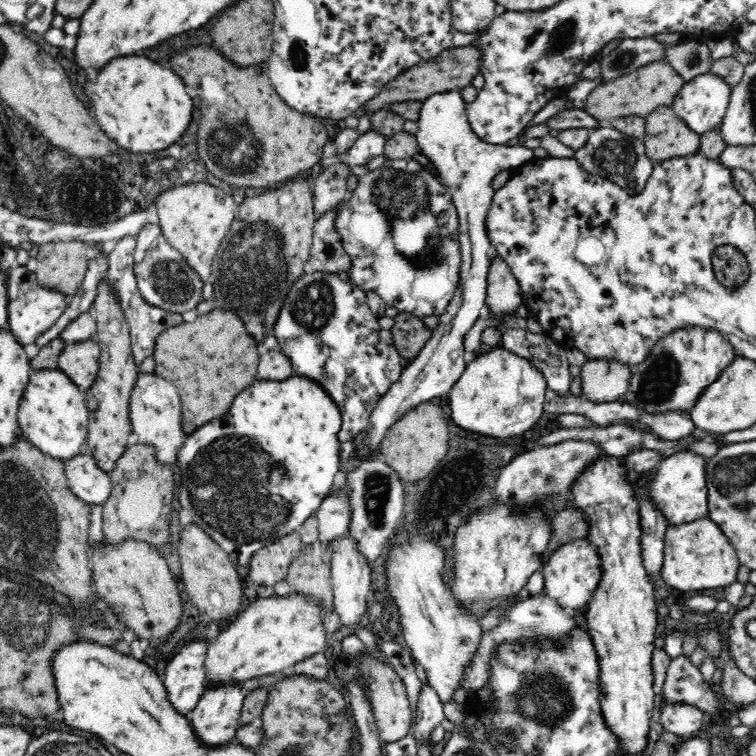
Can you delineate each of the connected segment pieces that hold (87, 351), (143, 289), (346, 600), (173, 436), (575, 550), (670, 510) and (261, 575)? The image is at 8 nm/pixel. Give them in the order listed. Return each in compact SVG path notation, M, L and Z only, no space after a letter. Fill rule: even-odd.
M93 338L65 343L60 354L59 369L80 388L90 388L98 374L101 348Z
M144 223L136 235L133 273L140 297L150 306L181 315L203 301L203 280L161 233L159 224Z
M349 532L330 539L328 549L331 553L332 608L338 613L342 624L354 624L360 620L360 616L365 614L368 607L366 596L368 596L372 582L370 560L368 560L368 557L364 557L364 553L360 553L356 539Z
M138 370L129 402L129 417L136 441L151 444L156 447L158 463L170 465L177 459L177 452L182 446L184 432L180 420L180 398L174 384L168 384L162 376Z
M588 536L572 539L557 546L547 556L540 570L544 575L544 594L554 598L560 606L569 611L586 608L603 576L600 557Z
M689 448L661 458L646 493L650 495L650 501L660 507L660 512L668 519L668 524L682 524L708 516L706 459Z
M298 531L291 532L283 537L277 538L272 544L257 550L249 562L248 579L264 586L274 586L277 581L284 580L289 564L302 550L303 540Z

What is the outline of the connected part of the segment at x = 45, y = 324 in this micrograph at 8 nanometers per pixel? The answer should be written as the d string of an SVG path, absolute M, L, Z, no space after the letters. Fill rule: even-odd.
M15 264L8 269L8 313L9 330L19 339L22 346L34 342L64 313L69 306L68 297L58 289L50 289L40 285L36 278L20 284L20 267Z

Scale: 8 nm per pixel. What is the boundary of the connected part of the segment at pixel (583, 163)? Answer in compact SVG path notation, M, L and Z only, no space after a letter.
M612 126L591 129L586 144L575 150L574 158L582 170L613 181L631 196L643 191L653 173L653 162L645 152L644 139L635 137L631 143L627 134Z

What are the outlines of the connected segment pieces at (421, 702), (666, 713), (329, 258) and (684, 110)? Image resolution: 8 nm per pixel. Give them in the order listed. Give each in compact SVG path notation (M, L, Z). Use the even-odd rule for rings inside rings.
M426 680L421 681L420 692L418 694L416 706L416 721L414 736L417 743L432 744L429 740L430 730L440 724L445 712L440 702L438 693Z
M670 703L661 710L661 724L668 732L686 735L703 728L704 711L688 703Z
M342 199L333 209L317 217L313 226L313 241L307 262L309 271L328 274L350 272L352 257L346 252L342 237L336 229L336 216L346 202L346 199Z
M710 72L685 82L671 106L692 131L701 135L721 124L730 96L729 83Z

